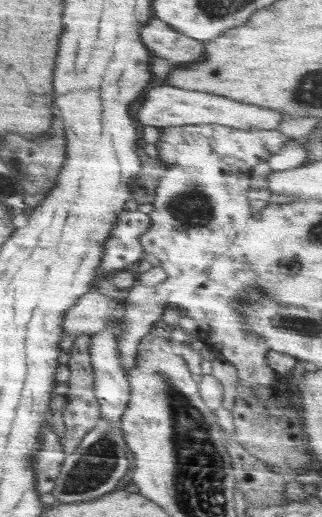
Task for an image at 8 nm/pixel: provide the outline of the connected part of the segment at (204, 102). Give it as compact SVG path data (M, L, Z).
M158 86L146 92L145 102L137 112L136 120L143 126L170 127L198 124L219 124L243 130L277 130L283 120L293 116L271 108L259 107L208 92L190 91L184 88Z

